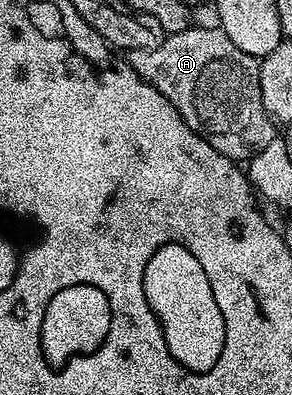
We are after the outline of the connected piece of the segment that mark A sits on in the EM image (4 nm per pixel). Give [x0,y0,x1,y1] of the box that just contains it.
[129,25,276,161]

